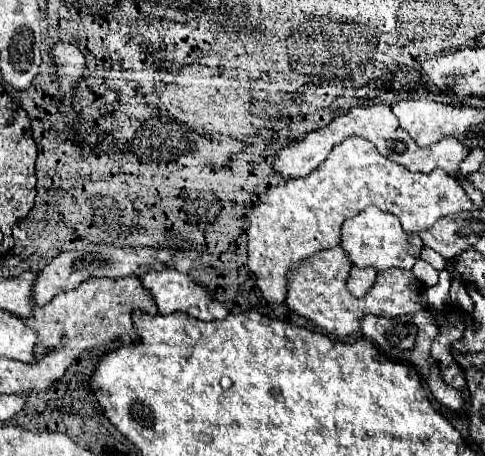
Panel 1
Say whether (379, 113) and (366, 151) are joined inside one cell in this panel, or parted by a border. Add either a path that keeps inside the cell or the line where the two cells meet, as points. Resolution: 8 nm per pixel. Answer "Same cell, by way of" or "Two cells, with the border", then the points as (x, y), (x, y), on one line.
Two cells, with the border (327, 157), (333, 150), (333, 147), (346, 140), (346, 138), (362, 137), (372, 142), (384, 158), (403, 166)

